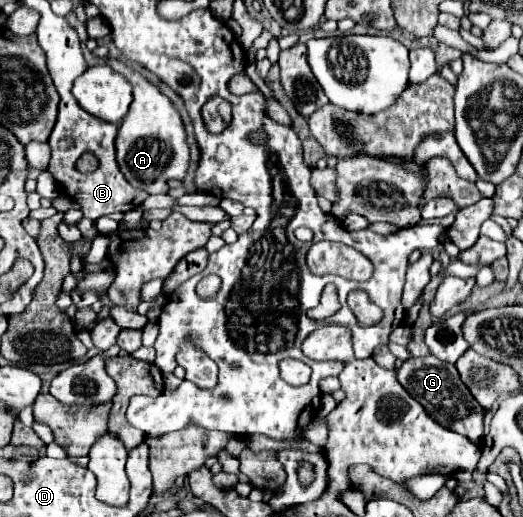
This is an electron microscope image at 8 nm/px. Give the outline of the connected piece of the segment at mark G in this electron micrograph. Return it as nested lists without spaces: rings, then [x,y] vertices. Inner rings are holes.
[[[434,356],[408,358],[396,370],[396,376],[398,376],[398,382],[402,382],[402,386],[412,394],[412,398],[416,398],[438,424],[448,426],[450,430],[466,436],[472,442],[478,442],[482,438],[484,410],[482,410],[482,406],[478,406],[478,402],[472,398],[472,394],[460,382],[458,370],[452,364],[438,362],[438,358],[434,358]]]

